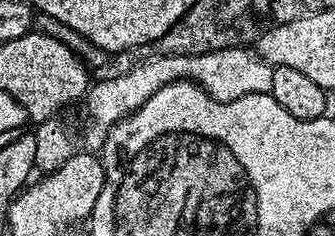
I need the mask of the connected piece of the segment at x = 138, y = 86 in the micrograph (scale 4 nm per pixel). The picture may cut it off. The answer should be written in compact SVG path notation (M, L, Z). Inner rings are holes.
M235 47L225 50L213 50L197 55L157 55L150 54L146 59L138 60L124 76L112 80L96 80L85 96L87 113L90 118L83 131L84 148L97 151L102 148L107 133L120 120L127 118L141 107L157 90L165 84L180 79L197 83L211 99L228 103L243 96L270 94L273 85L273 66L265 62L256 52L249 50L247 59L235 59ZM263 69L263 71L259 71Z

